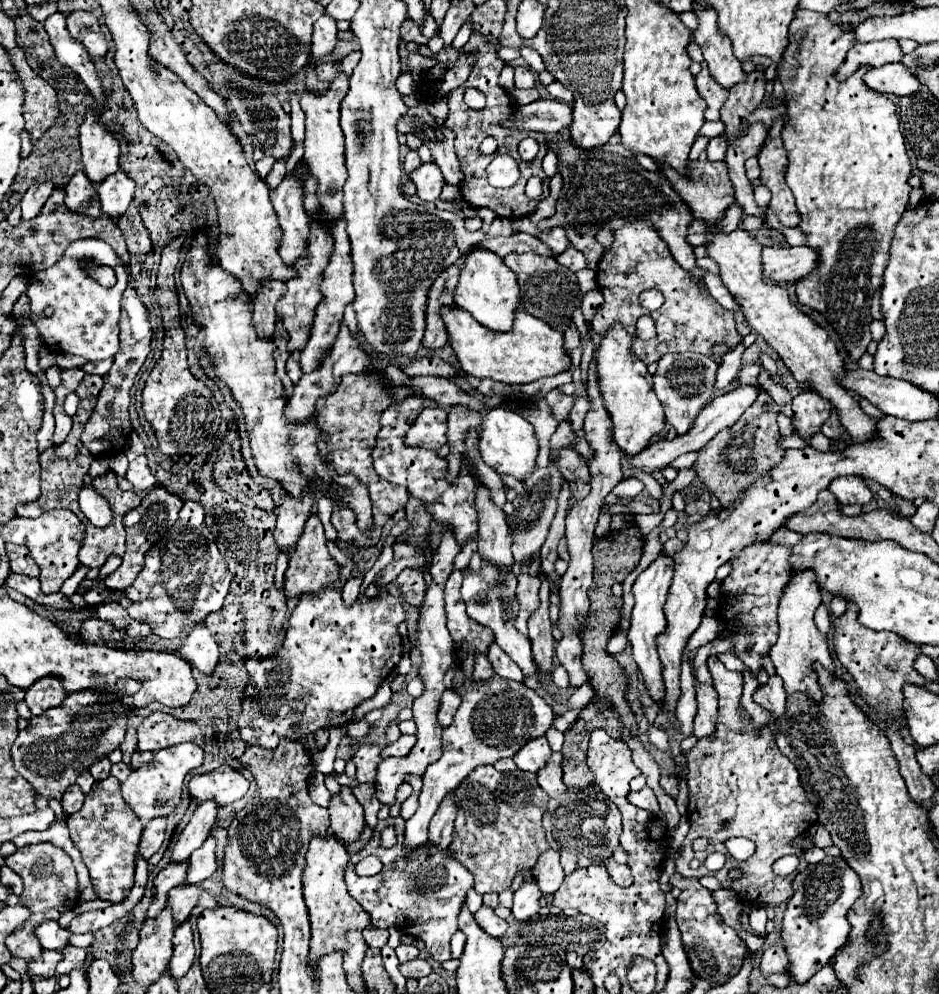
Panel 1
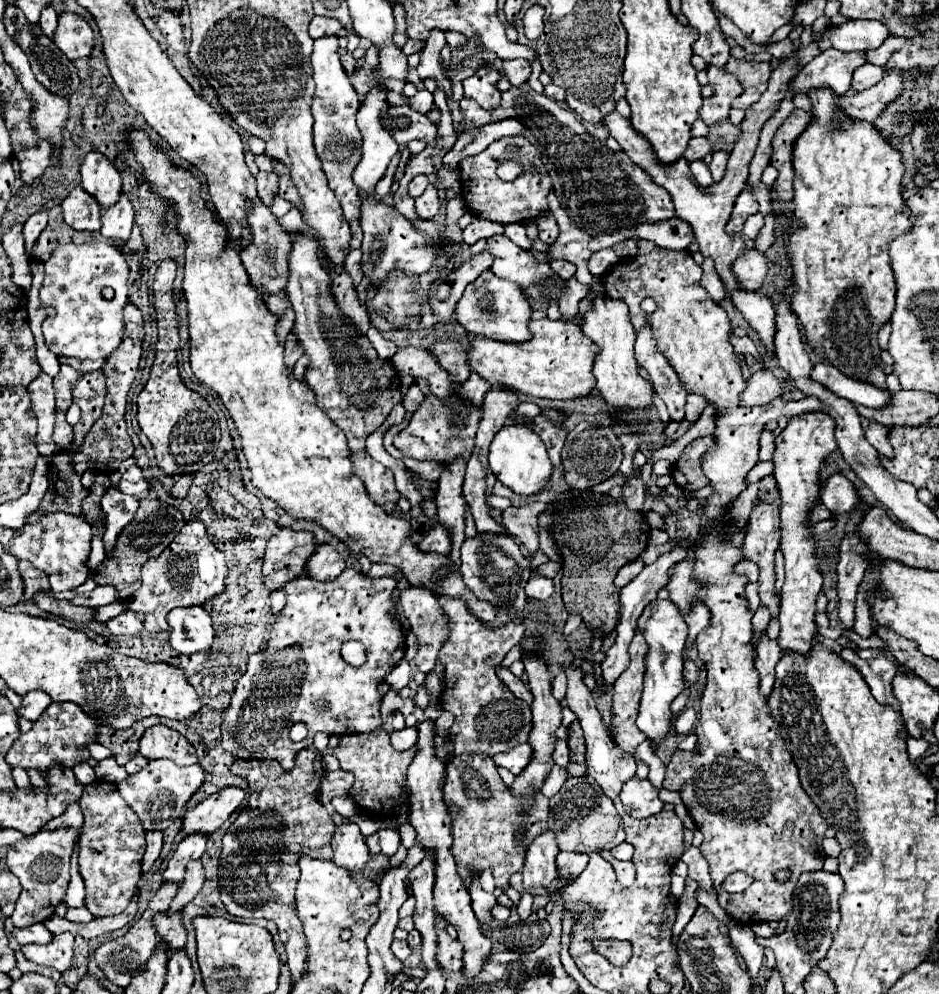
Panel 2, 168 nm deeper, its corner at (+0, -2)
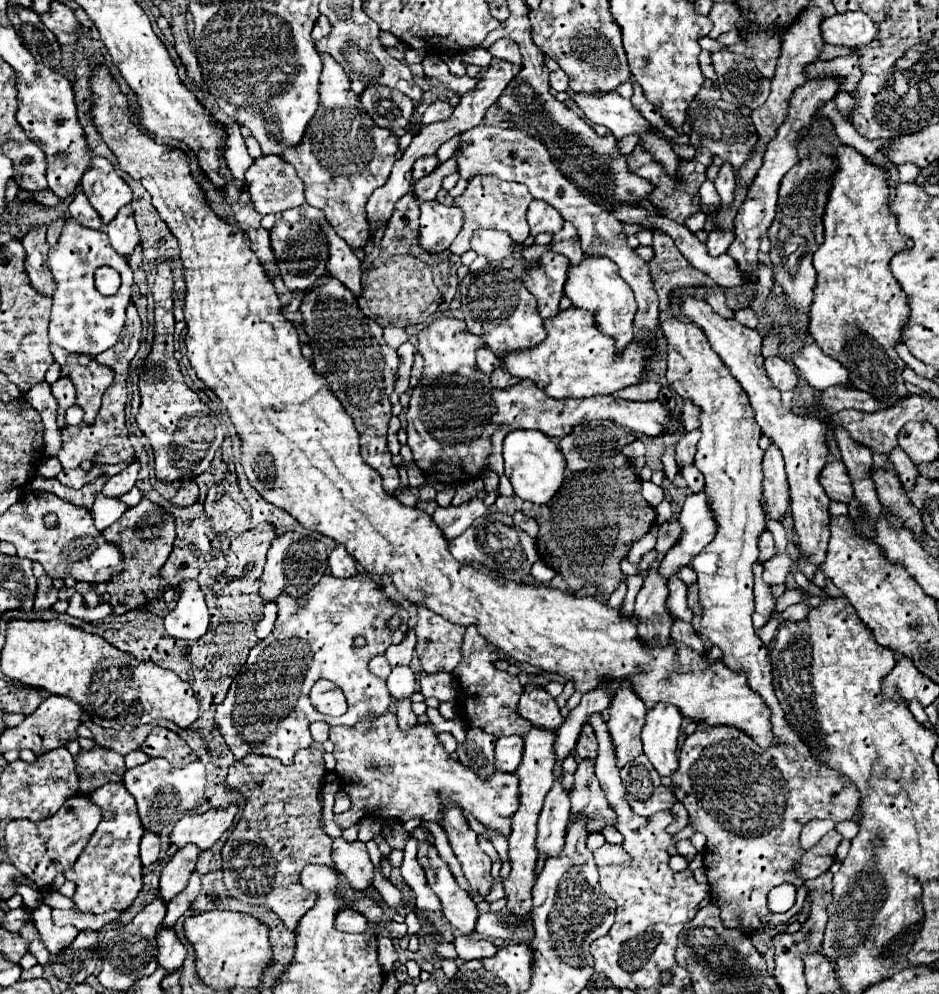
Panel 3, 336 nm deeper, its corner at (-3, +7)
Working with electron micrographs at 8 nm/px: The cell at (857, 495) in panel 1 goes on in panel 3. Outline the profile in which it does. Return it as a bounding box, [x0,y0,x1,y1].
[821,460,853,504]

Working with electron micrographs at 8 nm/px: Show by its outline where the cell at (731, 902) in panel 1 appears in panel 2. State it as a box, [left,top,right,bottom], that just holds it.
[682,847,712,889]

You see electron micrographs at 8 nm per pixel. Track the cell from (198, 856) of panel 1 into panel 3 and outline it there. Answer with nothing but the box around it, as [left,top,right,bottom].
[163,872,201,926]

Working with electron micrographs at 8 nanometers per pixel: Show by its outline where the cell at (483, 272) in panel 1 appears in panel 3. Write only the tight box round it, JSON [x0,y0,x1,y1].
[459,268,545,356]

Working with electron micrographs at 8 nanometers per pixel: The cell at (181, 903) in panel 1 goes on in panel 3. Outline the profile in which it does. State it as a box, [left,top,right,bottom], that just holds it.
[157,926,185,972]

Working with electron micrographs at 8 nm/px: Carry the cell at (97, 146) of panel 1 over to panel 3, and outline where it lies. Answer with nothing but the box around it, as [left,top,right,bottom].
[81,156,131,224]

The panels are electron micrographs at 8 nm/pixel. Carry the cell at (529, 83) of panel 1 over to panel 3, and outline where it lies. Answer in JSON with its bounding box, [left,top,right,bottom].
[487,38,521,64]

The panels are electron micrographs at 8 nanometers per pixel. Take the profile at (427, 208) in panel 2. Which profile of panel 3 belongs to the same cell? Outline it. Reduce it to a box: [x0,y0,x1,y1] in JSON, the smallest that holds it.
[421,200,463,252]

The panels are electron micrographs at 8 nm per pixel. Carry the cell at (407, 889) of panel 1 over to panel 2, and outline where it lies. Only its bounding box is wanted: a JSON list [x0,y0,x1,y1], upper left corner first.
[436,917,462,971]

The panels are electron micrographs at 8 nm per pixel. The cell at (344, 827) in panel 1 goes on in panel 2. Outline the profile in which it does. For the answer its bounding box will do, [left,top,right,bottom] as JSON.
[332,823,370,875]

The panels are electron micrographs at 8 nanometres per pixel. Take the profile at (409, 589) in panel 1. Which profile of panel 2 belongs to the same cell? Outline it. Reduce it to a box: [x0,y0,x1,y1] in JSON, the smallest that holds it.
[400,587,448,673]

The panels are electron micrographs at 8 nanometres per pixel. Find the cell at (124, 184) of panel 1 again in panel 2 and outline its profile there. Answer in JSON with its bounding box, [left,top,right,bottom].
[100,193,134,243]

